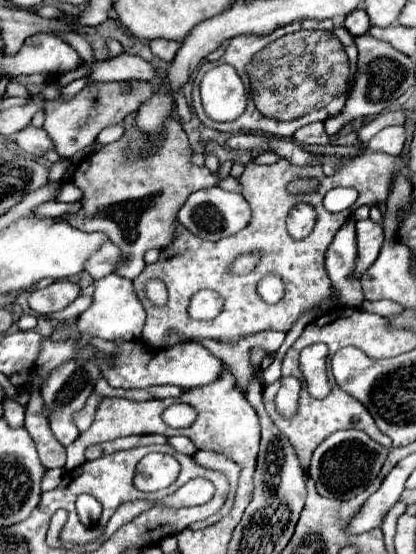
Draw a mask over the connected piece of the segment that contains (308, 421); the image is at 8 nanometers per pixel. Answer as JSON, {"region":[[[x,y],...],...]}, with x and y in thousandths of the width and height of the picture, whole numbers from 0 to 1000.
{"region":[[[793,686],[793,690],[798,690],[798,708],[793,708],[784,718],[774,718],[774,722],[750,718],[750,715],[740,711],[731,690],[726,690],[726,704],[721,704],[721,762],[688,762],[688,758],[668,747],[663,729],[659,729],[659,718],[663,718],[663,708],[668,708],[668,700],[673,700],[673,690],[659,690],[659,693],[635,697],[635,733],[639,733],[639,740],[644,740],[649,755],[654,755],[654,762],[659,762],[659,765],[673,773],[673,780],[678,780],[683,787],[692,787],[697,798],[707,801],[707,809],[712,809],[712,816],[716,816],[716,827],[721,827],[721,834],[726,834],[731,845],[745,838],[750,816],[769,805],[769,798],[784,794],[784,791],[788,791],[793,783],[803,783],[808,776],[861,773],[861,776],[875,776],[889,791],[899,791],[899,794],[913,798],[913,801],[942,801],[938,791],[928,791],[928,783],[913,783],[913,776],[909,776],[909,769],[899,765],[899,755],[889,751],[889,744],[885,744],[856,718],[846,718],[846,715],[832,711],[832,708],[822,708],[822,704],[808,697],[803,686]]]}

